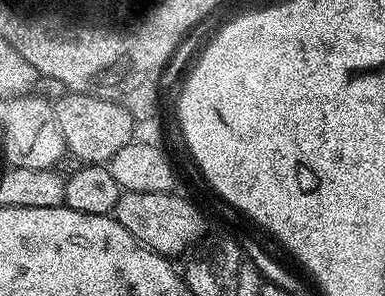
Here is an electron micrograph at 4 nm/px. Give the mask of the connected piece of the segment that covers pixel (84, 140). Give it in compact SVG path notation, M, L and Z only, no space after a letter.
M67 91L64 99L54 102L56 123L60 123L60 135L64 135L66 153L76 156L88 165L109 163L120 147L135 140L136 118L124 107L92 95Z

